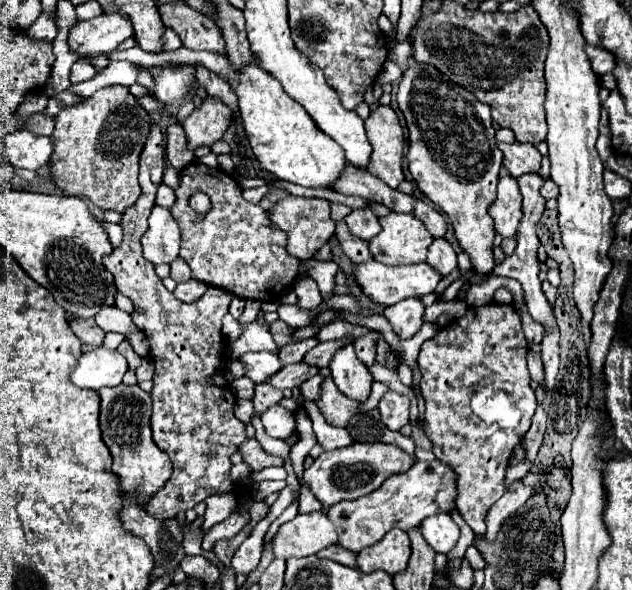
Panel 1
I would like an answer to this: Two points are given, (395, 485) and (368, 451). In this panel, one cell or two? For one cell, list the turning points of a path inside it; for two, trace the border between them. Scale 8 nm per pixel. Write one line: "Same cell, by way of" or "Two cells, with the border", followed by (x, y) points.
Two cells, with the border (326, 508), (343, 501), (354, 501), (375, 492), (390, 476), (407, 472), (415, 464), (416, 460)

